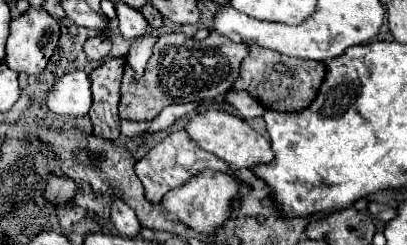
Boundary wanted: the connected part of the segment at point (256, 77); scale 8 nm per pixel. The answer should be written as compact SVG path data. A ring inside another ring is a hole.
M251 45L251 53L243 61L241 75L237 77L233 89L249 91L259 103L263 103L269 109L297 111L297 109L305 109L315 99L317 89L323 81L323 75L325 75L325 65L321 61L293 59L271 49L261 49L257 45ZM275 65L287 65L291 69L291 75L281 75L279 71L275 71Z

